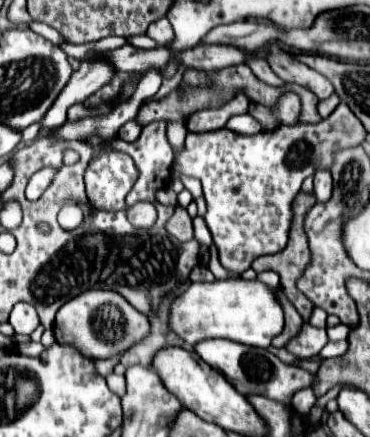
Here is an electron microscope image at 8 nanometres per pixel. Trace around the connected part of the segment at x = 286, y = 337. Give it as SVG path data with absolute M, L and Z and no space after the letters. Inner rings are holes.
M275 288L273 292L277 294L277 300L281 302L281 308L283 308L283 314L285 314L285 330L281 332L281 336L273 338L271 346L283 348L293 336L297 336L297 332L299 332L299 328L301 328L301 324L303 324L303 318L301 318L301 314L297 314L297 310L293 308L293 304L285 298L285 294L283 294L279 288Z

